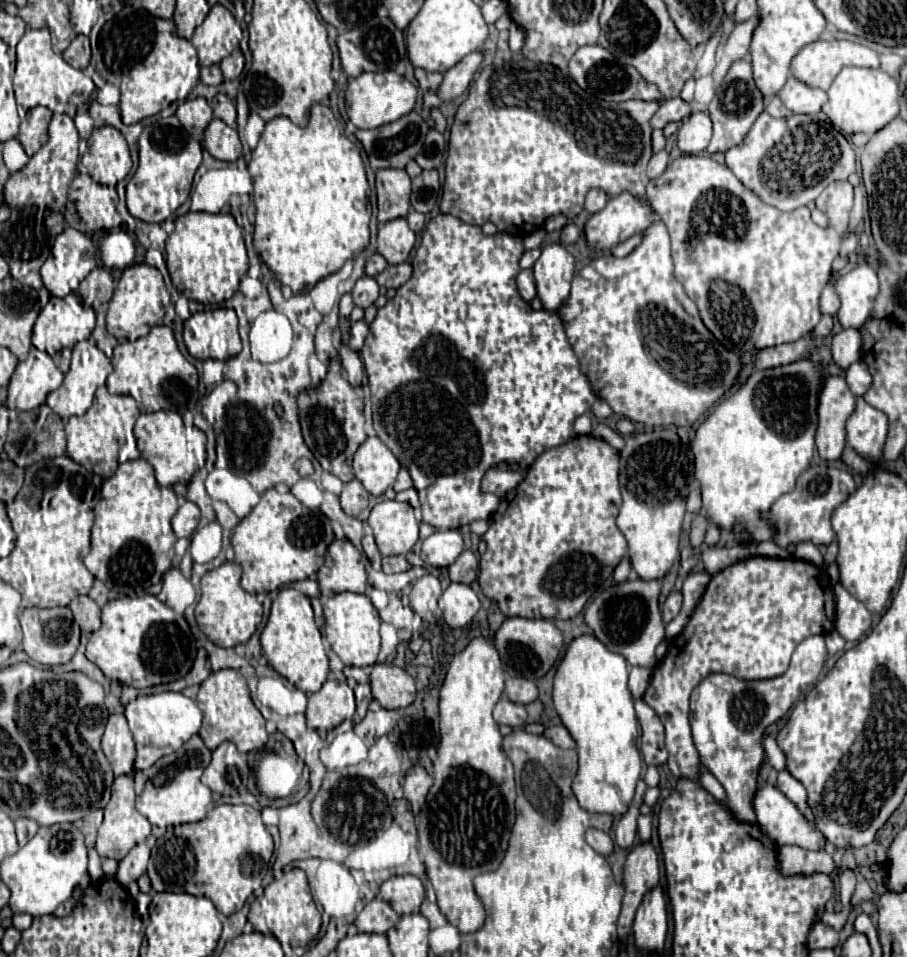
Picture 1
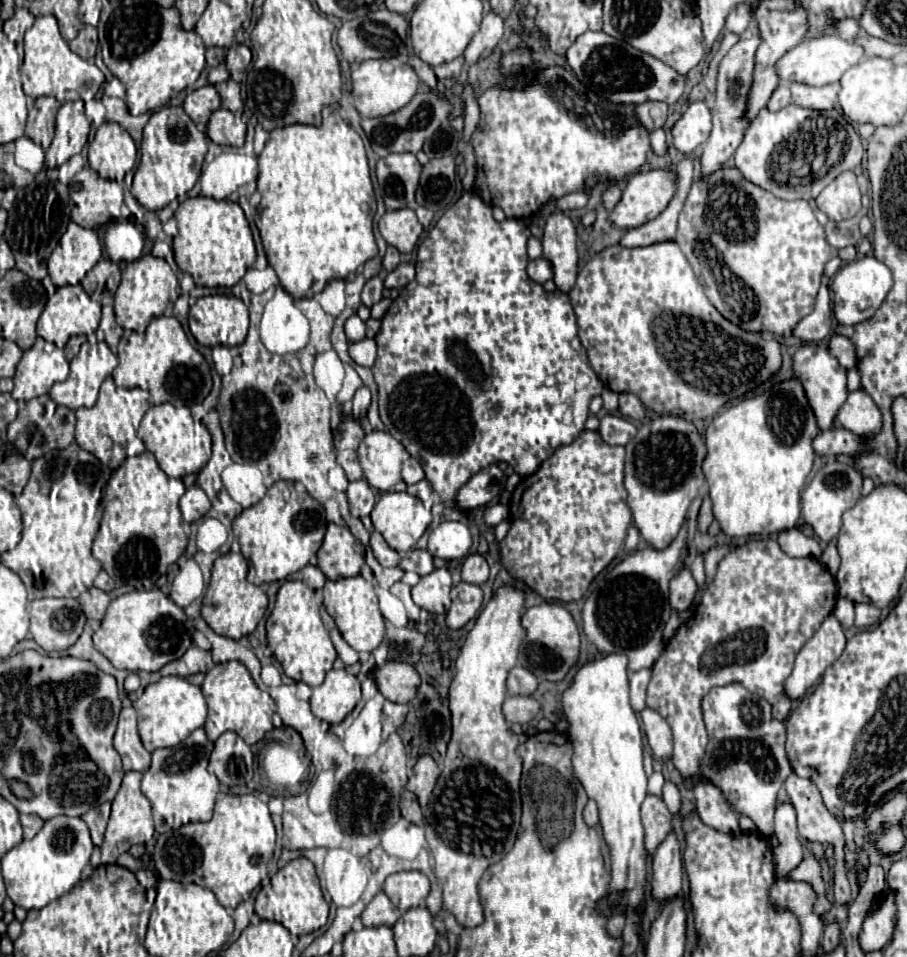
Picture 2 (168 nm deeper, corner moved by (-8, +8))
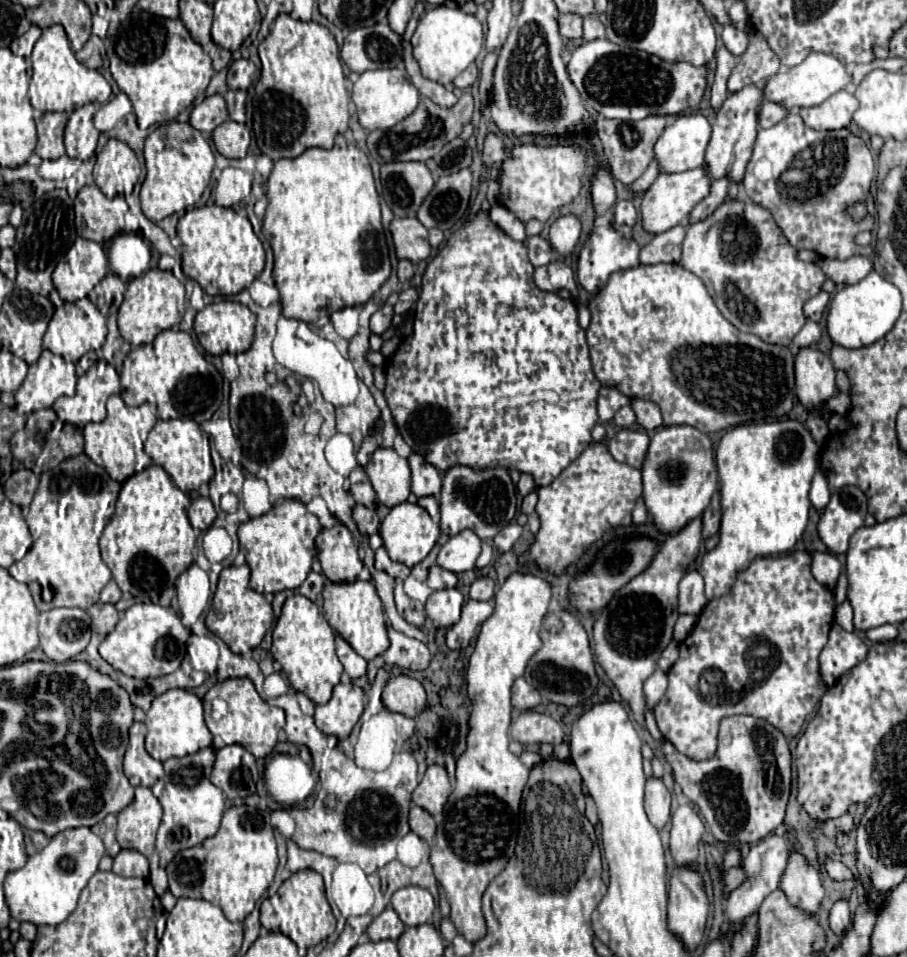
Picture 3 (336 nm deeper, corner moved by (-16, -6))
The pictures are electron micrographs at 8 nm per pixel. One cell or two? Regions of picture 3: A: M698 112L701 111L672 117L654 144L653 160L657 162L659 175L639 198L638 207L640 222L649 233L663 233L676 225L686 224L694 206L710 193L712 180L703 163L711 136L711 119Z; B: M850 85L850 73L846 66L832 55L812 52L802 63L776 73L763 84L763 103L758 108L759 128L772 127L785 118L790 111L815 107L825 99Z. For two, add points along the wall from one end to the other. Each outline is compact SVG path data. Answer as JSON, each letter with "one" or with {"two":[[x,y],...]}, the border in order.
{"A":{"two":[[702,164],[679,172],[659,174]]},"B":{"two":[[763,100],[777,102],[789,111]]}}

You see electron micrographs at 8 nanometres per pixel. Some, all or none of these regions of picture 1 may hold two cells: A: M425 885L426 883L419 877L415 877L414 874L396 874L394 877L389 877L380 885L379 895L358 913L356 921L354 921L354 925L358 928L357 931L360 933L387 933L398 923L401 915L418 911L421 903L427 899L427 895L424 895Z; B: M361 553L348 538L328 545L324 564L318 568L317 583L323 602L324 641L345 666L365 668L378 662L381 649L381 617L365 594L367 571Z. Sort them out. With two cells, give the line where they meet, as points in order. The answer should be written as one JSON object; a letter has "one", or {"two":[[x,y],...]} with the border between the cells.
{"A":{"two":[[378,896],[385,900],[399,916]]},"B":{"two":[[364,594],[353,591],[336,592],[322,599]]}}

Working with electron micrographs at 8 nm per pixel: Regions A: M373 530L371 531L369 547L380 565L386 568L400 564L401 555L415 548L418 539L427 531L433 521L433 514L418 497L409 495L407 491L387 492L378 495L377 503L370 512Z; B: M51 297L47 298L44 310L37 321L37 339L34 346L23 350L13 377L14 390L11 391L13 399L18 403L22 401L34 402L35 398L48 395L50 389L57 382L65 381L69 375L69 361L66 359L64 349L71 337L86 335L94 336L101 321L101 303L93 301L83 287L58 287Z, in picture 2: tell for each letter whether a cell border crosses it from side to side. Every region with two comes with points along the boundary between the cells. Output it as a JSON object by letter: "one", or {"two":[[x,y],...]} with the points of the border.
{"A":{"two":[[373,530],[375,529],[400,556]]},"B":{"two":[[37,336],[41,336],[63,350]]}}

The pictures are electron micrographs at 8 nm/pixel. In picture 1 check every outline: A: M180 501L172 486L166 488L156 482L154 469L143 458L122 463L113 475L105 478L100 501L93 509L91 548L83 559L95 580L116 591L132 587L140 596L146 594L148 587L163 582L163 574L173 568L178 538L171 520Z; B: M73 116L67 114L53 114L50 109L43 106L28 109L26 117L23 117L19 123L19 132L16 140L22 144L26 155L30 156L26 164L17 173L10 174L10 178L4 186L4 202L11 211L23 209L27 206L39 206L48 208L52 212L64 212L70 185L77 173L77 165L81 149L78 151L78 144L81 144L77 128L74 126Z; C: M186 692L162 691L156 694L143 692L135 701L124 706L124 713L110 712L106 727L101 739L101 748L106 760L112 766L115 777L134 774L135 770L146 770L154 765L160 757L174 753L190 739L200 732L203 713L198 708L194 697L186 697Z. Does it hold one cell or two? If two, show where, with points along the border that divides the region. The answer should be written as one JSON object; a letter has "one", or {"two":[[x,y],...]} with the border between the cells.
{"A":"one","B":{"two":[[53,114],[47,128],[47,140],[30,156]]},"C":{"two":[[123,713],[134,742],[135,759],[133,767],[135,769]]}}

